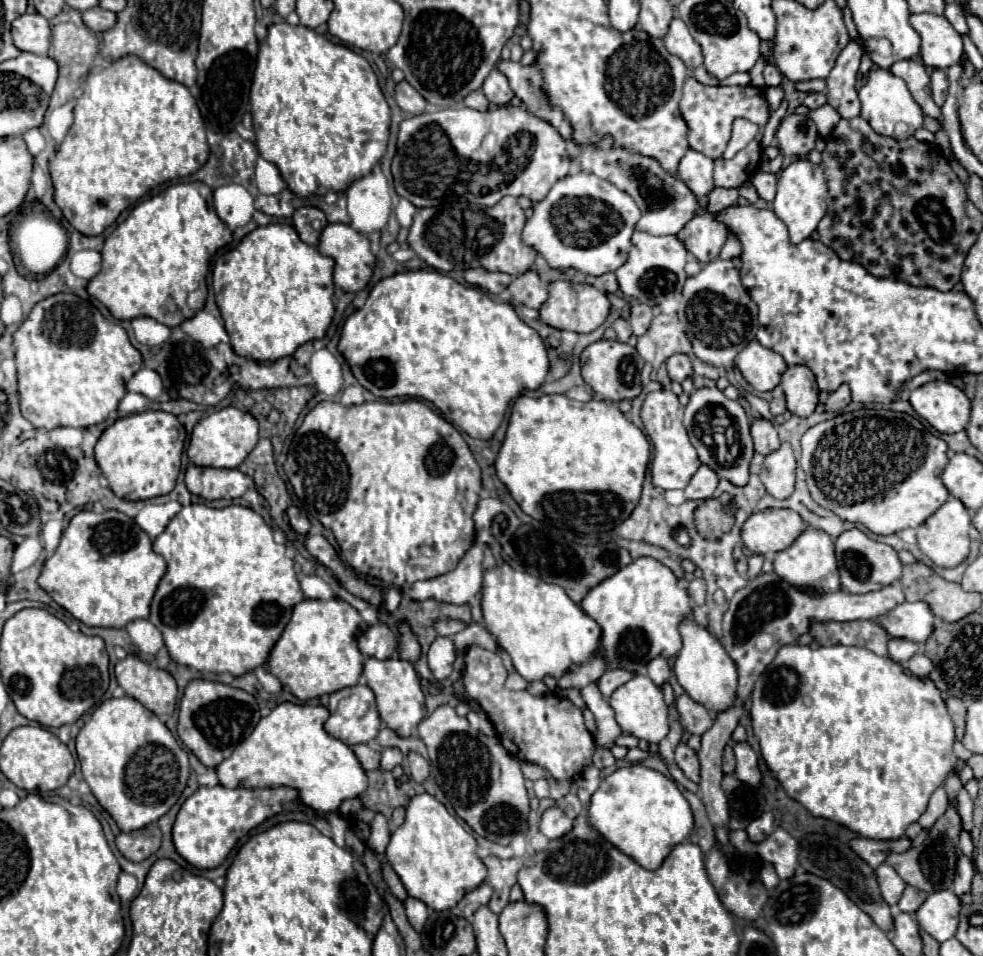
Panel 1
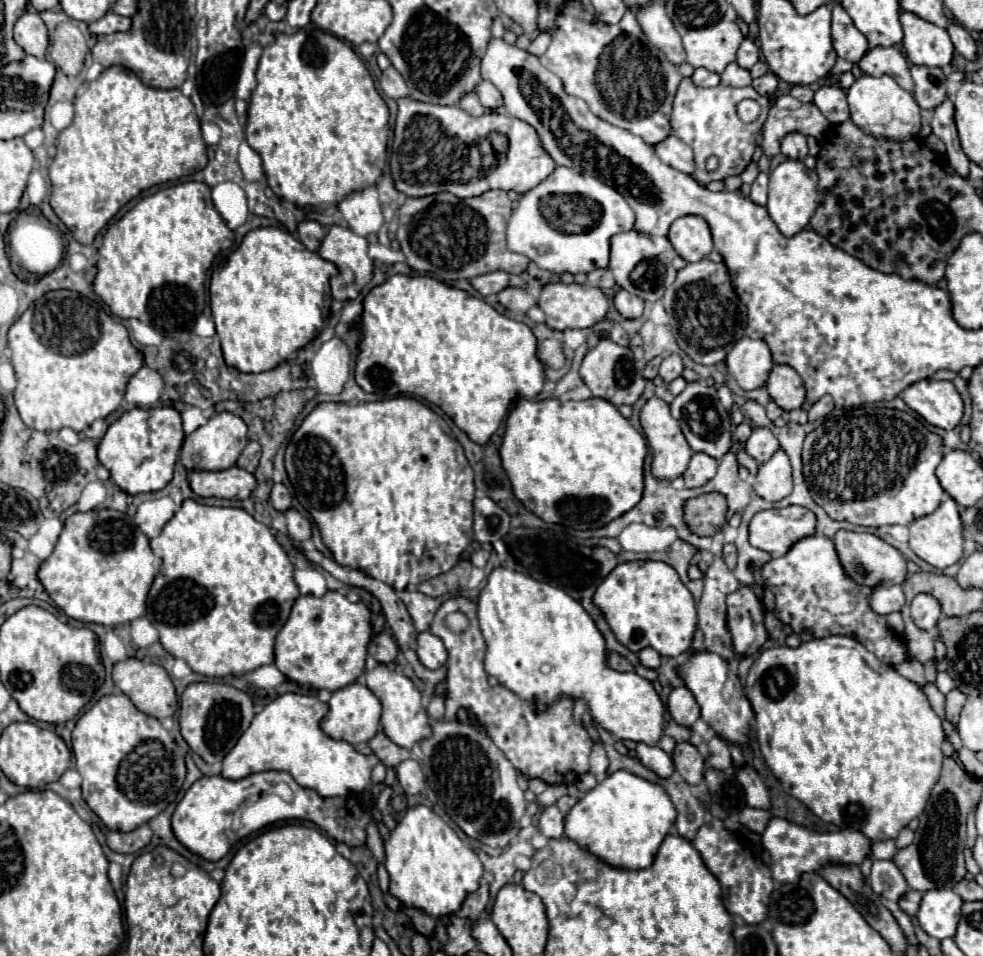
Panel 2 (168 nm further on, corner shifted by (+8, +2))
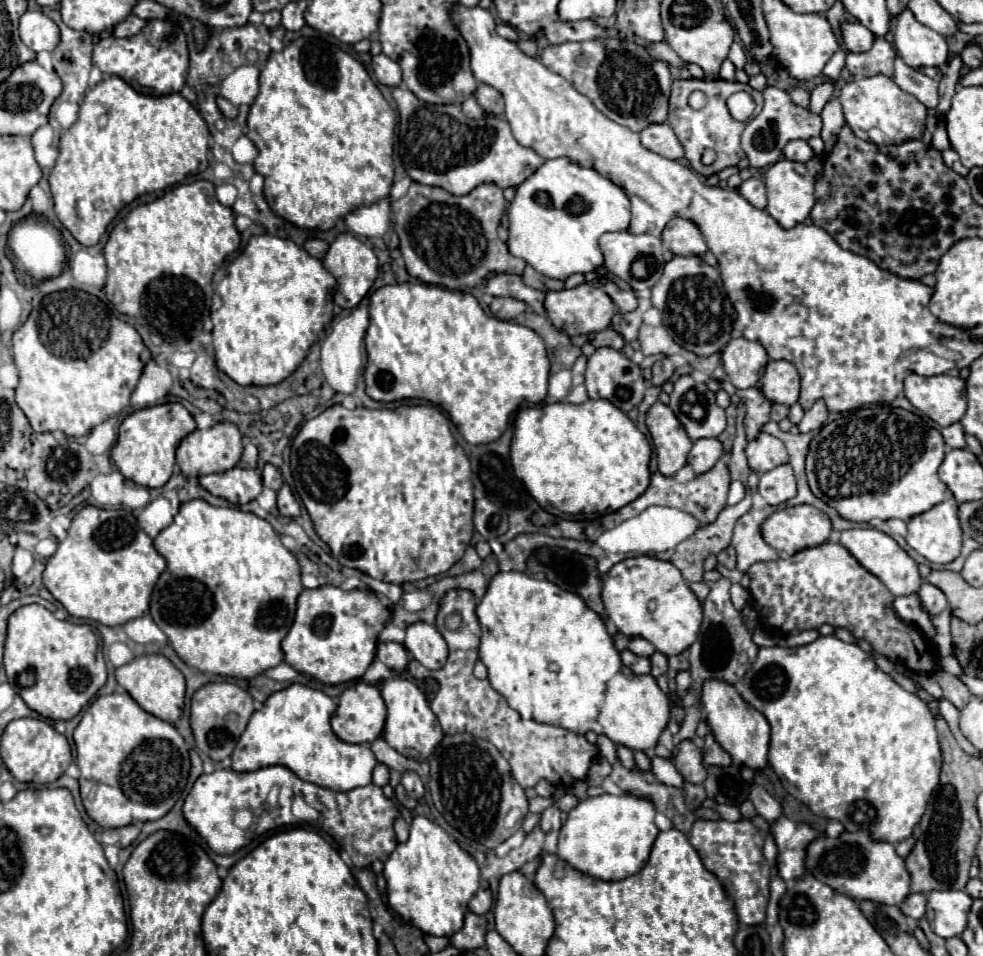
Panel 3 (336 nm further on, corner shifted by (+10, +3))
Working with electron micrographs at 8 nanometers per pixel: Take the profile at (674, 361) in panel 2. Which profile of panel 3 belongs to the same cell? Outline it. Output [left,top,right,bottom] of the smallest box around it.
[651,357,675,387]

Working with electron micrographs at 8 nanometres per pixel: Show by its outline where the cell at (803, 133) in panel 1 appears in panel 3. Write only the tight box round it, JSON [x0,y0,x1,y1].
[783,141,815,163]

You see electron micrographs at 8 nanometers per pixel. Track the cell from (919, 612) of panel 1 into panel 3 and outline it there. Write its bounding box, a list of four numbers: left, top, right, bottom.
[919,583,947,617]

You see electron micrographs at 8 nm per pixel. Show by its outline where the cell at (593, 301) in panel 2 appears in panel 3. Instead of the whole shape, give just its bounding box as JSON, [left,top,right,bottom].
[545,283,615,337]

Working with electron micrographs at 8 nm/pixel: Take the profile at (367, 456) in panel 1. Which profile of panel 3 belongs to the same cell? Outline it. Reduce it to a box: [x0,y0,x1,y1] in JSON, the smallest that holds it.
[291,405,473,583]

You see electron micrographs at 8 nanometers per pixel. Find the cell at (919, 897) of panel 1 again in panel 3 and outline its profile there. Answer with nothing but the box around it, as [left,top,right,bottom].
[901,893,927,919]

